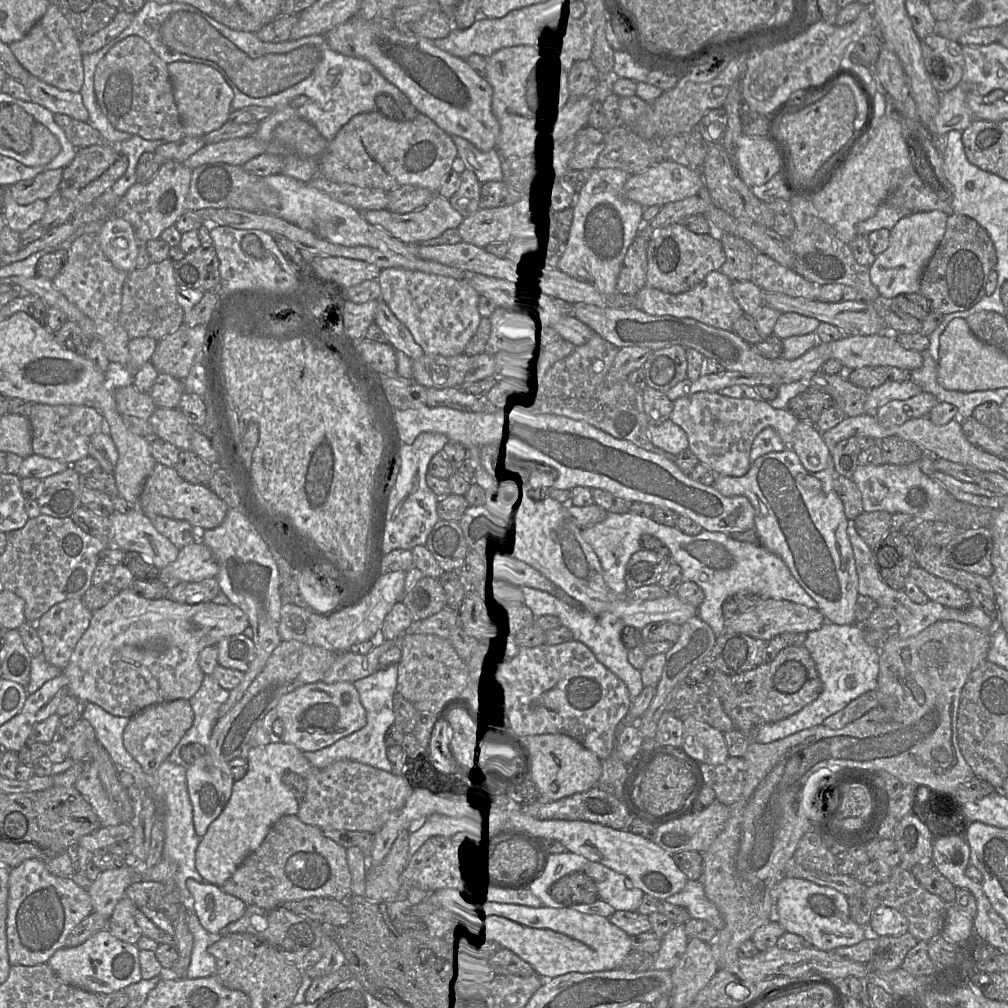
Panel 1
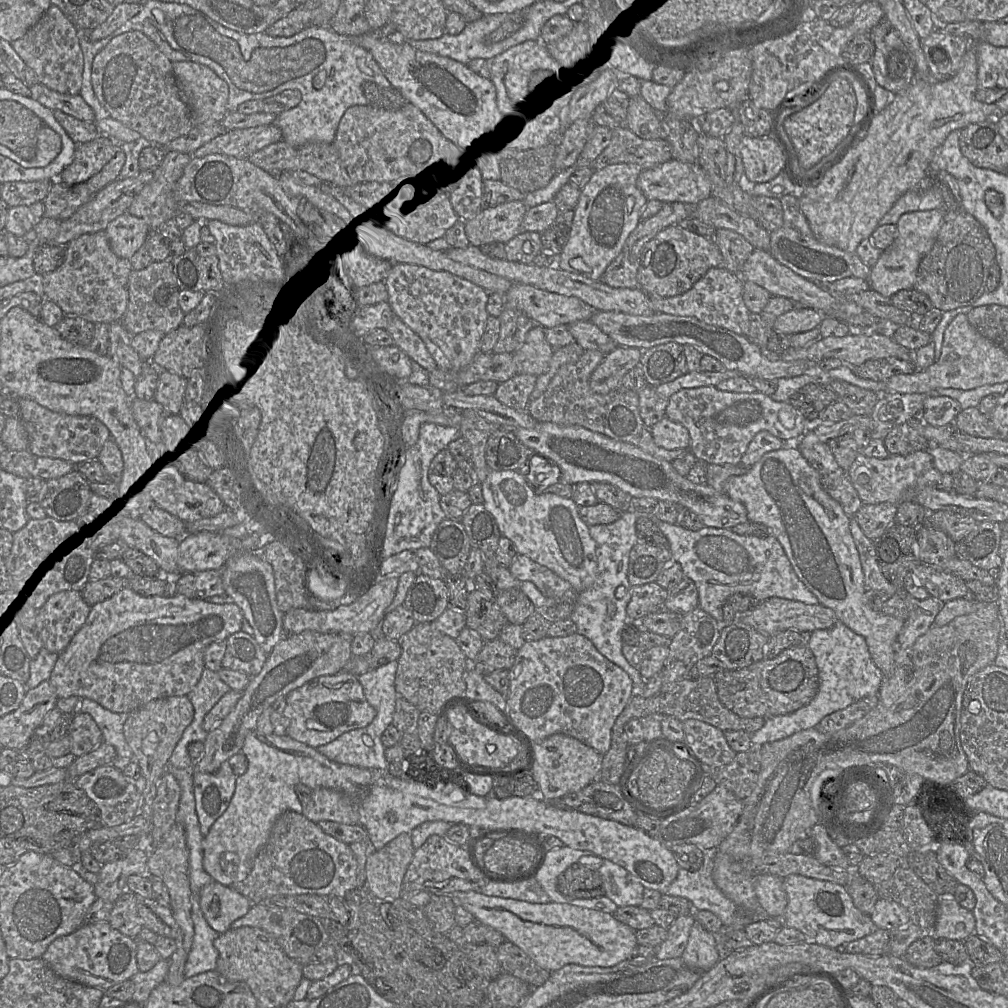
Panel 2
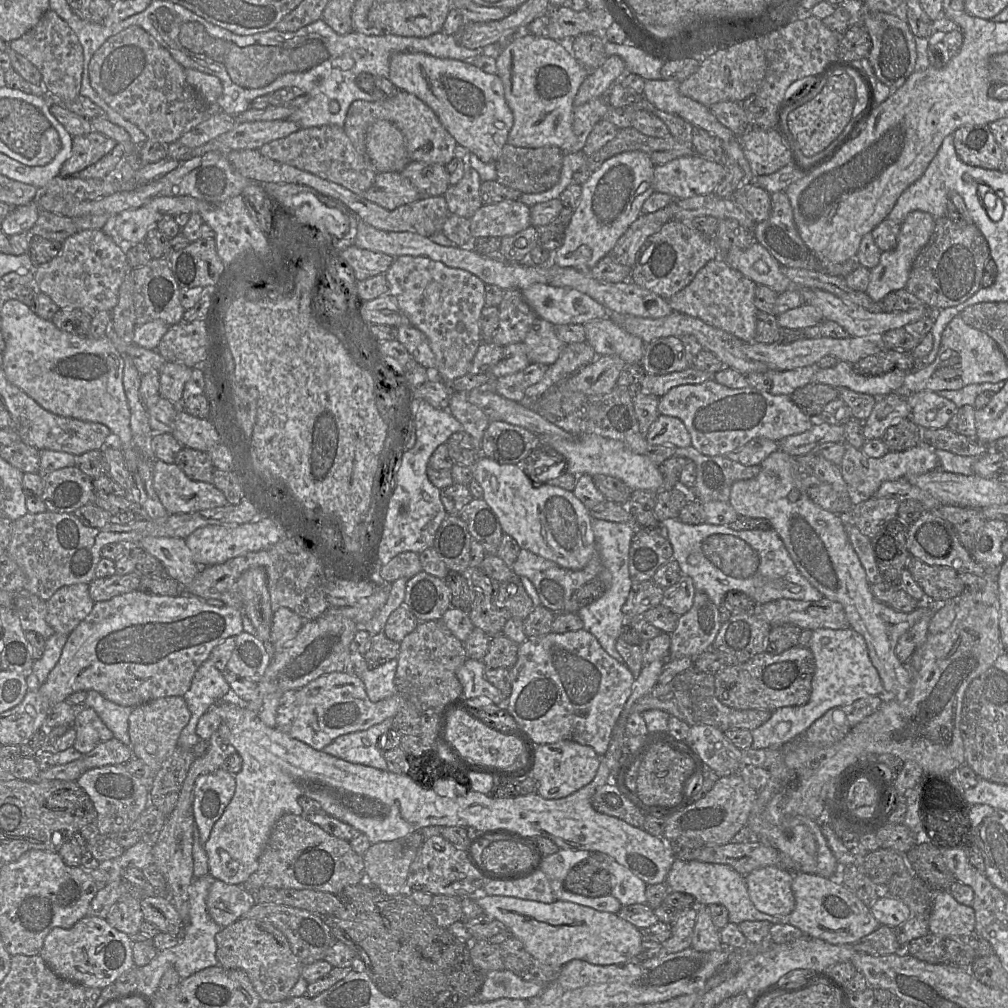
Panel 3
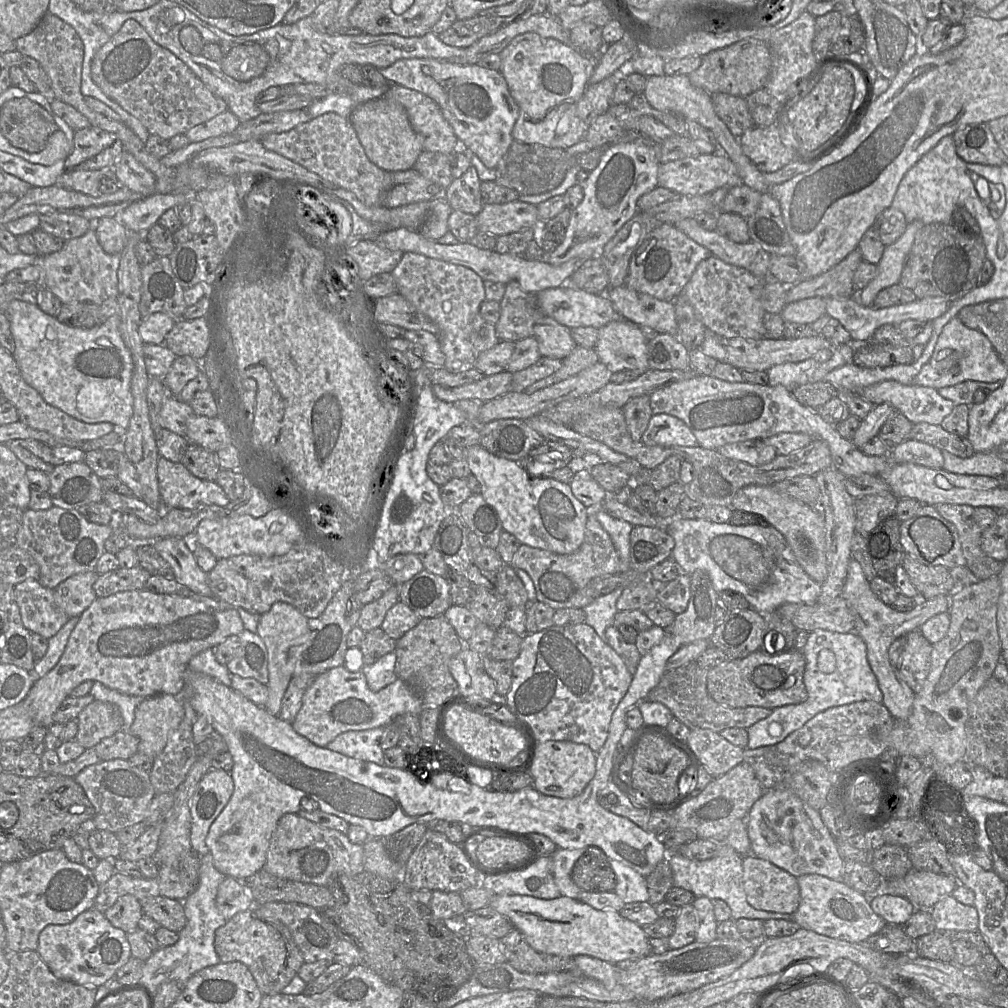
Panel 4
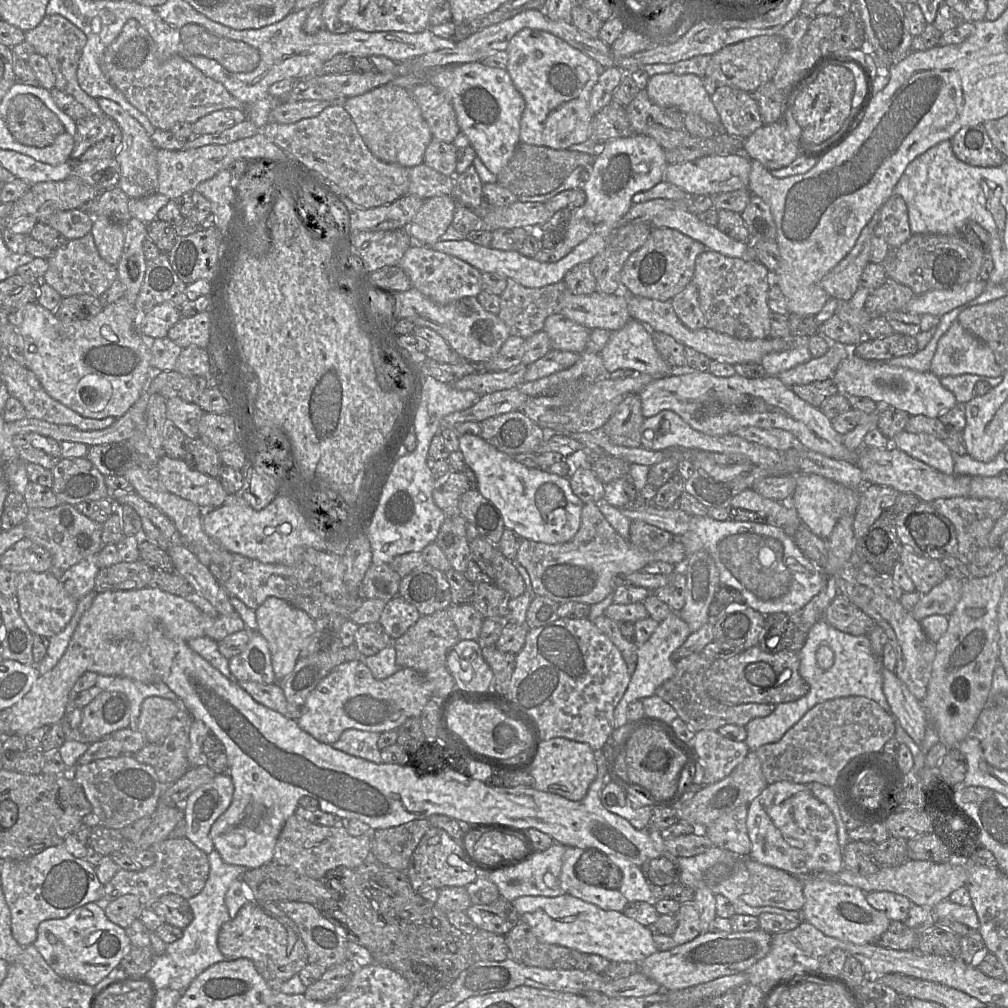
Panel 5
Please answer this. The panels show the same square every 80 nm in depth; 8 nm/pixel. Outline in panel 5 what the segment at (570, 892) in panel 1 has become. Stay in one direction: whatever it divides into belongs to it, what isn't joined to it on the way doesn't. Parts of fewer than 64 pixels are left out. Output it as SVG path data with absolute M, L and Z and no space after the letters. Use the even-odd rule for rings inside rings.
M584 849L575 863L575 874L582 882L605 889L618 889L622 883L621 870L603 852Z

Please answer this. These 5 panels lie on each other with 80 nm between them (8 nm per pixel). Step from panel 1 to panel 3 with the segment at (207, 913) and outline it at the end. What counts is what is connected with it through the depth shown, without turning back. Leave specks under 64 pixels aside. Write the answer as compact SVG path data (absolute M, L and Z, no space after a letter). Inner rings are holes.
M215 880L206 899L210 917L222 928L227 927L246 914L254 905L250 891L241 885Z

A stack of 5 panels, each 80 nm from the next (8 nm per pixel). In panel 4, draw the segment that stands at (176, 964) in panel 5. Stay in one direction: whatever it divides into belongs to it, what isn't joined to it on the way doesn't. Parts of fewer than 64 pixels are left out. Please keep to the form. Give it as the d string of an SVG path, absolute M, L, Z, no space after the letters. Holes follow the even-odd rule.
M210 853L200 858L198 885L183 901L187 923L179 932L179 940L171 946L161 947L145 961L139 987L155 996L163 982L172 980L183 986L197 972L221 962L215 951L214 939L216 930L227 920L216 906L216 896L219 885L226 877L214 867Z

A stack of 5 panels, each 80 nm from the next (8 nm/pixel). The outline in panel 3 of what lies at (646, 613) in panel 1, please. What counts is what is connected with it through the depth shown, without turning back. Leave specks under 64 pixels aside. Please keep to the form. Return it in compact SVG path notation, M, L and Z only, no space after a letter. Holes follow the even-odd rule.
M478 455L472 473L483 490L483 500L497 516L503 533L513 537L521 549L529 550L569 570L580 570L588 564L595 553L592 518L589 509L572 491L548 483L534 484L518 465L500 464L483 455Z

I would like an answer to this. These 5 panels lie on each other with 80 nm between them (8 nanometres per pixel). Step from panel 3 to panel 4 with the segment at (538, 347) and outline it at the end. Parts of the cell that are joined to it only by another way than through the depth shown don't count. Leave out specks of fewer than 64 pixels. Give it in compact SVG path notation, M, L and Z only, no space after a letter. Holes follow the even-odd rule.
M547 316L535 324L533 336L538 341L539 351L543 357L563 360L577 346L570 328Z

